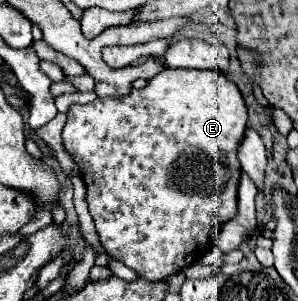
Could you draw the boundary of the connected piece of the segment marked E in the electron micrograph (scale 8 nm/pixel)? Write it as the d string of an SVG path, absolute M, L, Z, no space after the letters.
M163 68L155 78L147 82L145 88L133 90L131 94L123 98L97 98L91 104L71 104L67 112L67 124L63 128L63 146L69 154L73 154L81 166L83 166L83 182L87 186L87 204L89 204L89 214L95 220L95 230L99 234L99 240L105 248L105 252L135 270L141 278L145 280L165 280L167 276L183 270L185 266L193 264L197 258L201 258L209 246L215 240L217 228L223 226L227 220L235 216L235 204L237 204L237 182L239 182L239 172L241 164L237 160L237 146L243 138L245 132L245 122L247 122L247 108L241 98L239 88L235 82L231 82L223 72L215 70L189 70L189 68Z

